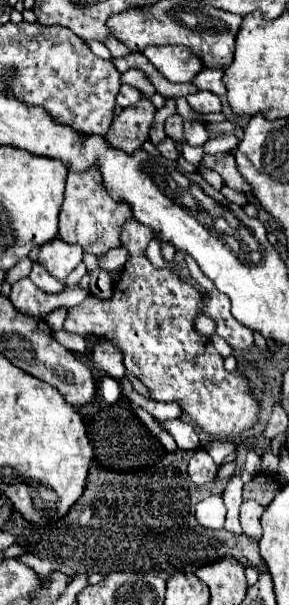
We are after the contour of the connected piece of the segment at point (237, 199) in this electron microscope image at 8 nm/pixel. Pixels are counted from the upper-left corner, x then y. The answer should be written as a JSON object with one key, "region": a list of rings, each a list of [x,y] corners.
{"region":[[[226,185],[220,189],[220,193],[228,199],[228,203],[236,203],[236,205],[240,205],[240,207],[244,207],[244,205],[248,203],[248,197],[246,197],[244,193],[238,193],[238,191],[234,191],[234,189],[226,187]]]}

